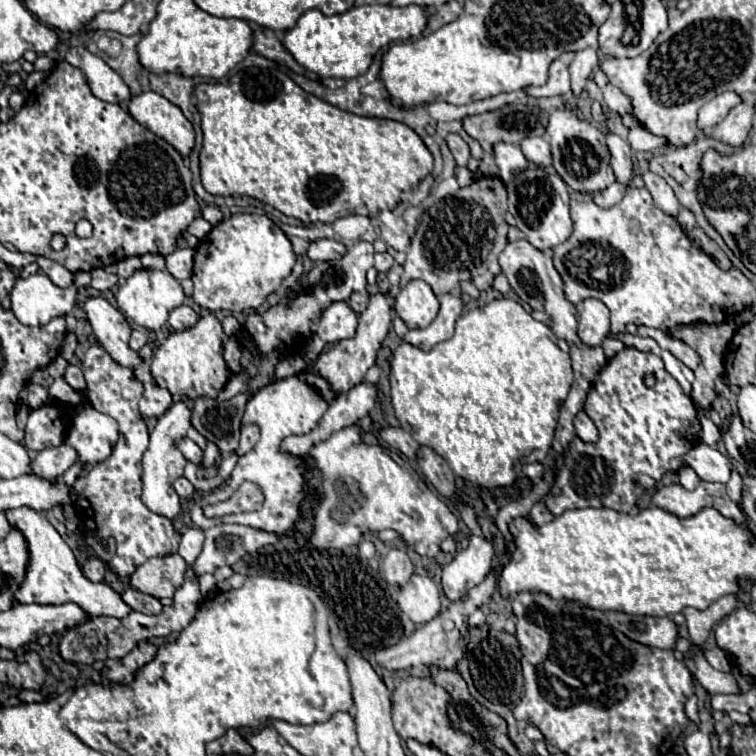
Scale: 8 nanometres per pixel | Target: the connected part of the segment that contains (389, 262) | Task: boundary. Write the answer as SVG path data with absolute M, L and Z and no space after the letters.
M376 253L376 255L374 255L374 267L376 267L378 271L388 271L392 265L394 265L392 255L388 255L388 253Z

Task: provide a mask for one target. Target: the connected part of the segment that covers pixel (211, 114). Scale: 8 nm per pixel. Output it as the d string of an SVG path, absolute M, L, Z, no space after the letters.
M250 67L250 69L242 69L238 73L234 73L228 81L224 83L200 83L194 89L196 95L196 109L200 113L200 127L204 133L204 141L202 141L202 151L200 151L200 179L202 185L208 193L212 195L248 195L254 197L262 203L272 205L274 209L278 209L280 213L288 215L288 217L296 217L300 219L304 225L306 223L332 223L338 217L344 215L372 215L378 213L382 209L394 209L400 201L400 193L412 189L414 185L418 185L434 167L432 163L432 155L426 149L426 145L422 143L422 139L404 123L400 121L390 121L390 119L374 119L374 117L360 117L348 111L342 111L310 93L306 93L302 87L298 87L286 73L282 73L280 69L262 69L262 67Z

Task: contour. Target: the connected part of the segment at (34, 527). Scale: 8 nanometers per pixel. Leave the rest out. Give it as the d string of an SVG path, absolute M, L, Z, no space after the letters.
M22 507L16 511L6 511L6 517L14 527L18 527L24 533L30 549L30 565L28 565L26 581L16 591L16 603L40 603L40 605L76 603L90 617L98 617L98 615L126 617L132 611L110 585L92 583L82 575L74 553L42 513Z

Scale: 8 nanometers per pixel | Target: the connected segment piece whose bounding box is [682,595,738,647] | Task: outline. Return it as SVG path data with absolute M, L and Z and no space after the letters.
M728 595L728 597L720 597L716 603L712 603L706 611L698 611L698 609L684 609L684 617L686 617L686 625L690 631L690 639L694 647L702 647L702 643L708 639L712 627L722 621L728 613L732 613L736 609L738 599Z

